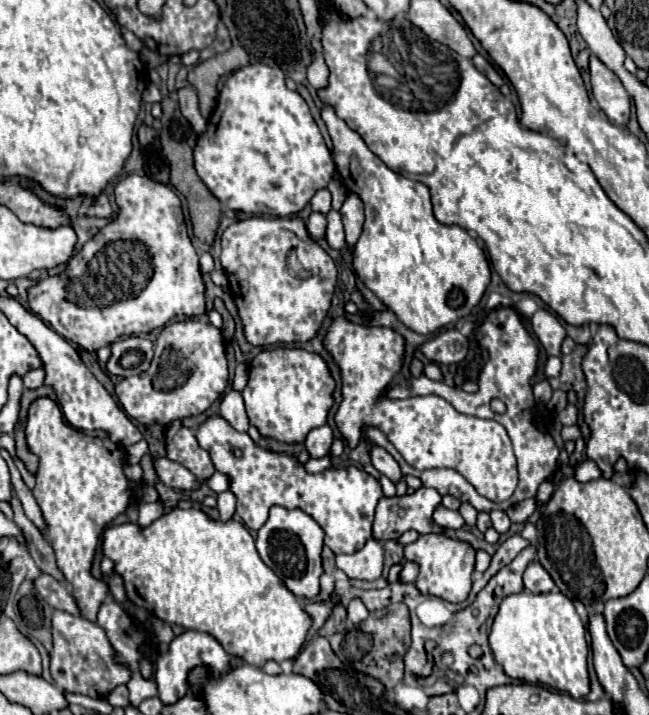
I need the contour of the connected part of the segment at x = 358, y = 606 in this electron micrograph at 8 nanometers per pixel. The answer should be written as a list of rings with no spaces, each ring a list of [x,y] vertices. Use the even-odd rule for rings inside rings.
[[[352,598],[352,600],[348,602],[346,610],[348,610],[348,618],[350,618],[352,624],[358,624],[358,622],[362,622],[362,620],[368,618],[368,610],[364,608],[364,604],[362,604],[360,598]]]

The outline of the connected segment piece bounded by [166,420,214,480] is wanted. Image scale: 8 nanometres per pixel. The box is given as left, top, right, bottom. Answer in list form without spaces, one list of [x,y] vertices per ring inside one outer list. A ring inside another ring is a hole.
[[[176,420],[176,422],[170,424],[170,428],[168,428],[168,446],[166,446],[166,448],[168,448],[168,458],[174,460],[174,462],[178,462],[178,464],[182,464],[184,468],[188,468],[198,480],[208,480],[208,478],[214,474],[212,460],[210,460],[208,452],[204,452],[204,450],[196,444],[196,438],[192,436],[192,430],[184,428],[184,426],[180,424],[180,420]]]

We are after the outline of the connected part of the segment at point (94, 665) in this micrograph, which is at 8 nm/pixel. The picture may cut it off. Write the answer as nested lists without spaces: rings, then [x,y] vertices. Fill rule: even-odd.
[[[54,610],[52,636],[54,650],[50,652],[50,672],[58,688],[92,698],[106,698],[112,688],[128,682],[128,668],[120,668],[120,664],[114,664],[112,646],[108,644],[104,630],[94,622],[82,616],[72,616],[68,612]]]

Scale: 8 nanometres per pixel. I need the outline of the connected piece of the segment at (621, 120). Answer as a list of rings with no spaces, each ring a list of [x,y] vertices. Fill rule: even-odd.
[[[594,54],[590,56],[590,76],[592,76],[592,94],[600,110],[612,122],[626,128],[626,122],[630,116],[630,96],[620,84],[620,80]]]

